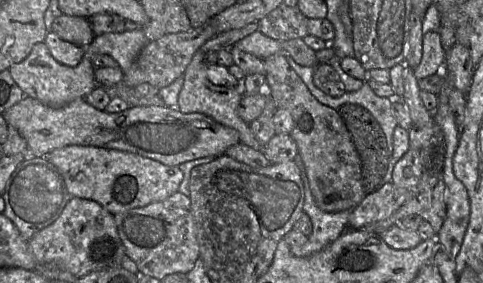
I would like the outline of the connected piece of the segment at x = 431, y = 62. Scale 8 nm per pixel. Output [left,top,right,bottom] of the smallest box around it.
[413,31,446,80]

